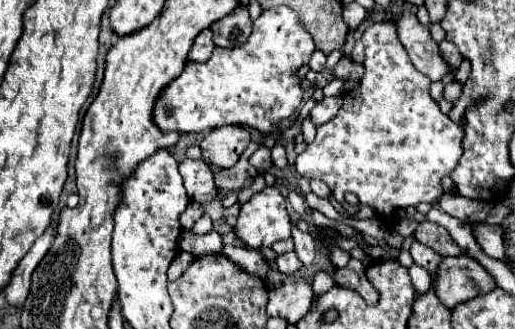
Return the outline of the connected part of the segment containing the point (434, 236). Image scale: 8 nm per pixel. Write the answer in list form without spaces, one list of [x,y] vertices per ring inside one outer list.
[[[421,222],[415,230],[415,238],[421,244],[429,244],[433,250],[437,250],[441,256],[459,256],[461,248],[455,244],[455,240],[447,234],[445,228],[431,224],[431,222]]]

